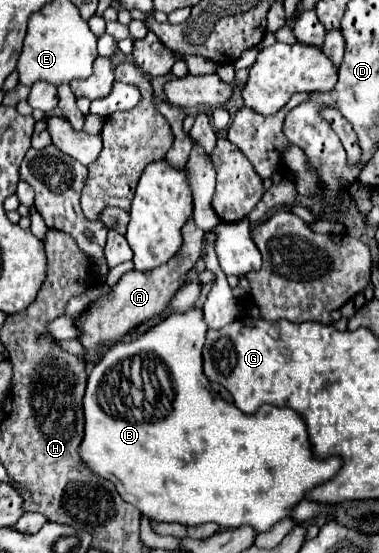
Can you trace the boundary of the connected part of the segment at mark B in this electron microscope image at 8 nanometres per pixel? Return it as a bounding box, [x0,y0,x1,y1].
[80,308,342,532]

